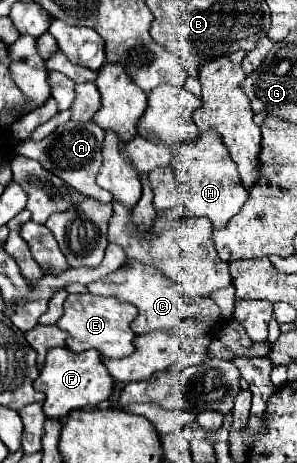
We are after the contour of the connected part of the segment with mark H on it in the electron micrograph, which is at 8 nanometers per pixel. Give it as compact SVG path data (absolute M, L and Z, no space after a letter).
M202 133L194 141L182 143L171 162L176 173L178 189L182 195L182 209L186 217L208 217L216 229L224 227L246 203L248 191L244 189L236 163L230 161L228 149L218 133Z

